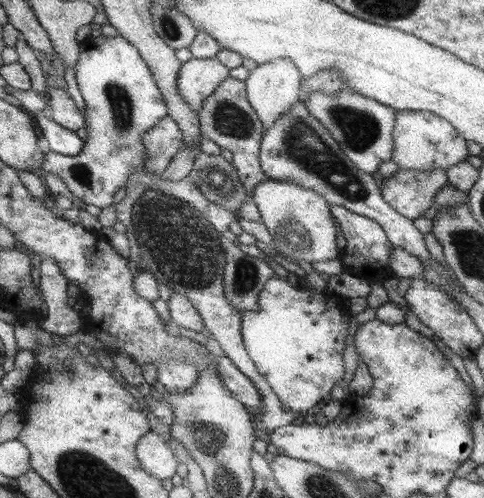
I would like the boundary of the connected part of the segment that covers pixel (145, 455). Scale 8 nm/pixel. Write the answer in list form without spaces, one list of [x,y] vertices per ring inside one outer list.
[[[156,432],[147,433],[139,441],[136,452],[143,469],[154,478],[168,480],[176,474],[178,462],[175,454],[169,444],[166,444],[166,441],[162,440]]]

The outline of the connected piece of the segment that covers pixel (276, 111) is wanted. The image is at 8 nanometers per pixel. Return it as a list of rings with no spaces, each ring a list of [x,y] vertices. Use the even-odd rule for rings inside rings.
[[[279,58],[274,61],[258,65],[255,70],[249,72],[247,84],[247,96],[252,108],[256,110],[260,121],[263,122],[264,132],[272,127],[274,121],[280,118],[296,102],[300,101],[300,86],[302,77],[296,65],[288,58]]]

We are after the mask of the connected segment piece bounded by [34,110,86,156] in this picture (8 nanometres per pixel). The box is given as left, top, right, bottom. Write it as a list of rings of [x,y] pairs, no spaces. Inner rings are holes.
[[[48,110],[43,115],[34,118],[42,137],[50,142],[49,147],[54,154],[78,156],[86,148],[86,141],[78,136],[78,132],[56,122]]]

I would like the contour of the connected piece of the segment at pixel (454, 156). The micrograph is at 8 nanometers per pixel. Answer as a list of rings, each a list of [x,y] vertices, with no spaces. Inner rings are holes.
[[[396,111],[396,125],[392,132],[394,152],[391,160],[404,170],[429,171],[434,168],[447,170],[468,158],[466,140],[452,123],[428,111]]]

